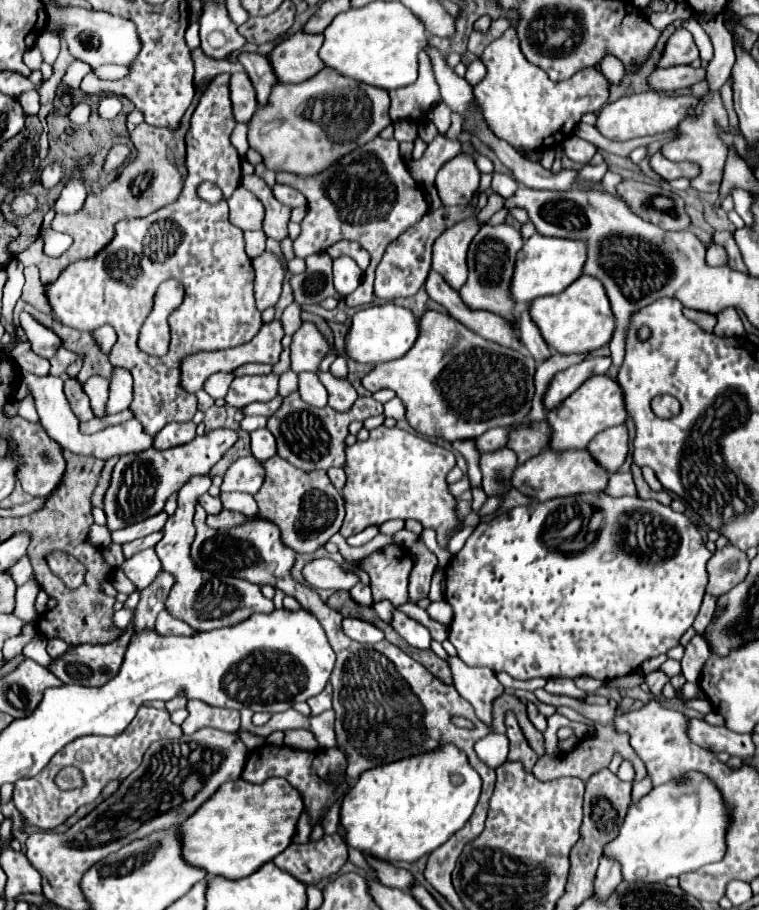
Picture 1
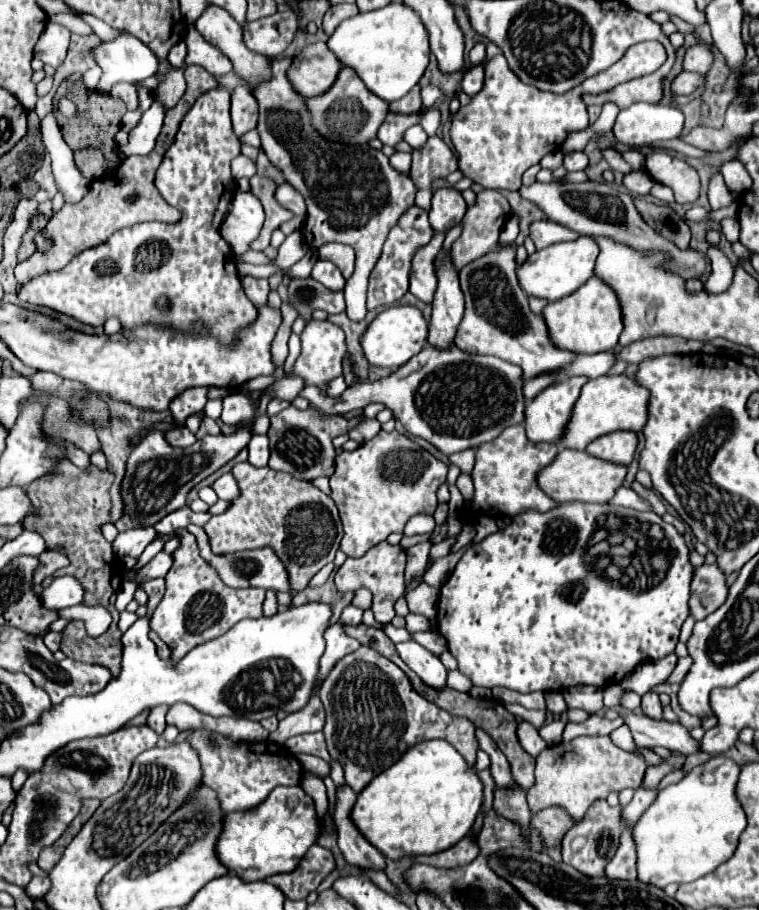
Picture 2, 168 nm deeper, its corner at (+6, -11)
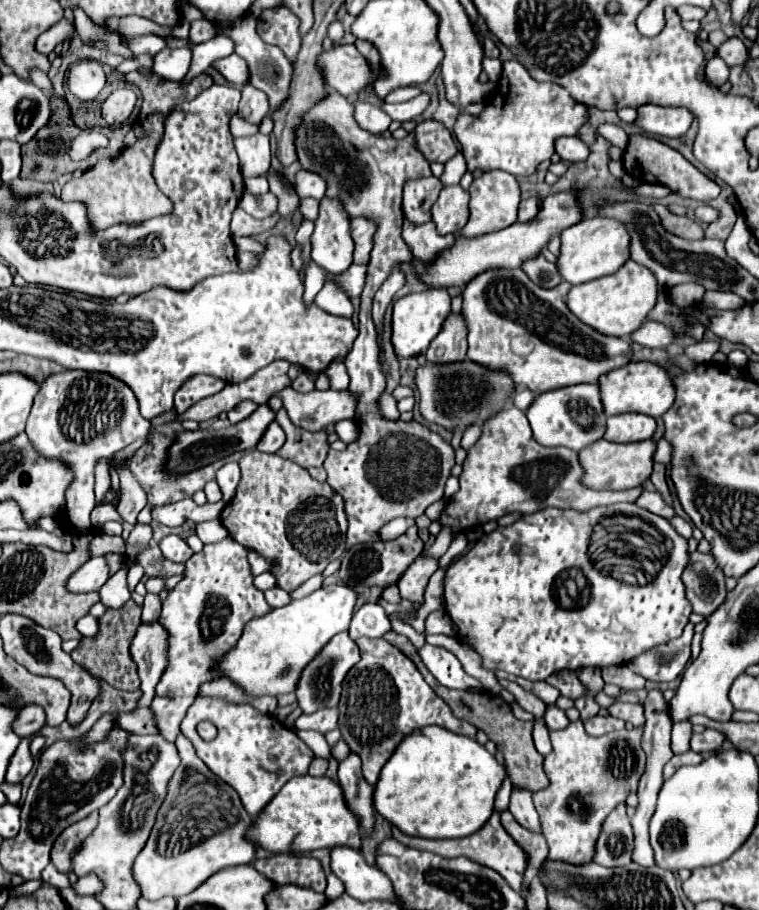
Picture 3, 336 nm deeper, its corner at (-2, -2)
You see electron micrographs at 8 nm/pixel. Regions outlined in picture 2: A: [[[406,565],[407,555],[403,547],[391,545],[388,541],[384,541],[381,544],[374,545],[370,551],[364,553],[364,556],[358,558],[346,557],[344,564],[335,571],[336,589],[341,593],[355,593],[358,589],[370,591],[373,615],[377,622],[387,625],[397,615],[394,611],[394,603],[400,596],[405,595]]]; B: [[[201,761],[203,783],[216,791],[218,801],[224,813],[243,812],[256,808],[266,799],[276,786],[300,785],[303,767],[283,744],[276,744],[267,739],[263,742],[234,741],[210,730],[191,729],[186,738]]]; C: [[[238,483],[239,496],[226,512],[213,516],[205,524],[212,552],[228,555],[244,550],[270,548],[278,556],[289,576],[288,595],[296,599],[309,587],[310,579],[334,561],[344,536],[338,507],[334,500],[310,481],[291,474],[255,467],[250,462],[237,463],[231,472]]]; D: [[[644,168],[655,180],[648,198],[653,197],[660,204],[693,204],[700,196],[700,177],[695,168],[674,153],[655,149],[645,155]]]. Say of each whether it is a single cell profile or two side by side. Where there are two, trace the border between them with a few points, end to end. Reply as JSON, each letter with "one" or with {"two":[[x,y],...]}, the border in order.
{"A":"one","B":"one","C":"one","D":{"two":[[655,183],[659,182],[666,185],[671,190],[675,200]]}}

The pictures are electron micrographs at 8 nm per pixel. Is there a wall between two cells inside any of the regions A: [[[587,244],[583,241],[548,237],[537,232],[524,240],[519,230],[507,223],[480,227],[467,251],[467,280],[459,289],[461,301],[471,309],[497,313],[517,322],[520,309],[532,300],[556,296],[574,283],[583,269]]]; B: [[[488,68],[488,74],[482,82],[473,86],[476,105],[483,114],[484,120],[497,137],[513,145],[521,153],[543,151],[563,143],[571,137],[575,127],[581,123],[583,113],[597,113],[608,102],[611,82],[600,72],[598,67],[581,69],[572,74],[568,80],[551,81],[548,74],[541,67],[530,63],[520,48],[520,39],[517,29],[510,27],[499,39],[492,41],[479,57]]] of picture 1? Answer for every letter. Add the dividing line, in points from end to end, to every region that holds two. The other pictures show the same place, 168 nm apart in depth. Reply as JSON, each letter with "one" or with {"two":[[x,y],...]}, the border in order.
{"A":{"two":[[525,240],[515,254],[507,291],[510,299],[519,307]]},"B":"one"}

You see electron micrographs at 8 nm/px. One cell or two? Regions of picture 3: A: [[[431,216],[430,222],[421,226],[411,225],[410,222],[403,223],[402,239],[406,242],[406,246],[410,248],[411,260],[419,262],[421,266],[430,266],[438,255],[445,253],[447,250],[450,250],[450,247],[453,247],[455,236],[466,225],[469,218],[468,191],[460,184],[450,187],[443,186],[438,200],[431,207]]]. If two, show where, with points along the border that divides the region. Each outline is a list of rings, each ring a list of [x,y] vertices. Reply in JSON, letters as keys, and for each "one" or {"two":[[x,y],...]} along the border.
{"A":{"two":[[431,219],[439,233],[452,232],[455,235]]}}

